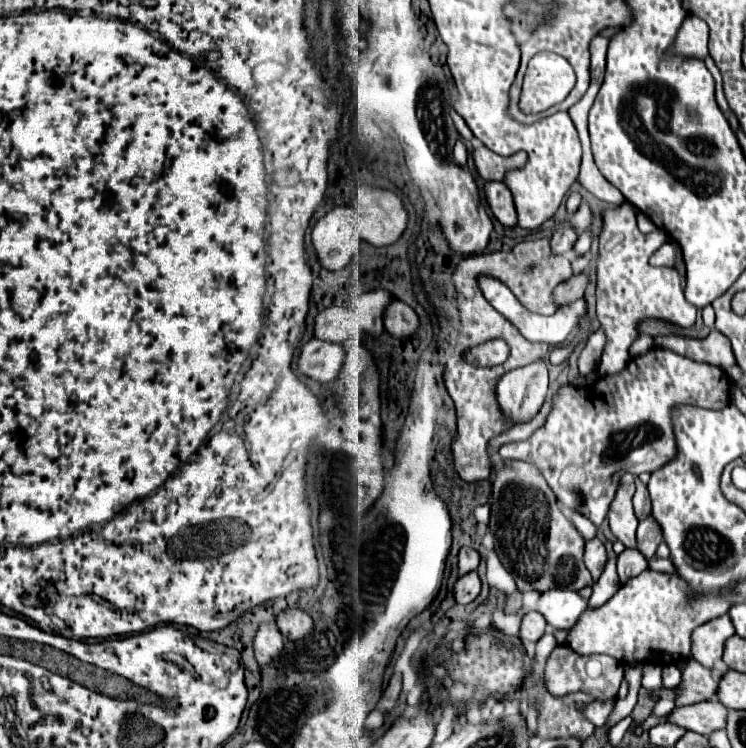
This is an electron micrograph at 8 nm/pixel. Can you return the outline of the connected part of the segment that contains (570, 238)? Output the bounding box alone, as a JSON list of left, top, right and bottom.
[550,222,578,254]

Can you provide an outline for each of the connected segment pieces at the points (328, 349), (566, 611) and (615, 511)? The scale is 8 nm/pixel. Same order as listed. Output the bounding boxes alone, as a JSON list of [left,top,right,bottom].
[[298,340,344,382],[538,588,588,630],[608,474,638,548]]

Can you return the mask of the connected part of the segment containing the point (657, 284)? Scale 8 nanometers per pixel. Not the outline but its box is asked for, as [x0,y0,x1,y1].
[596,202,696,376]

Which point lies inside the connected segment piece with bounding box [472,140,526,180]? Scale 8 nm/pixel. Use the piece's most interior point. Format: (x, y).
(490, 166)

